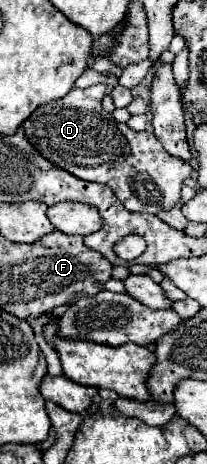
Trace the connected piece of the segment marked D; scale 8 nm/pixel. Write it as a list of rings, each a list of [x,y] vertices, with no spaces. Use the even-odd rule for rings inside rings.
[[[103,84],[85,90],[73,88],[65,98],[39,106],[23,122],[25,136],[51,164],[81,180],[109,184],[127,210],[149,214],[171,210],[181,198],[181,186],[191,176],[191,166],[167,154],[153,132],[135,132],[127,124],[117,124],[101,108],[105,90]]]

